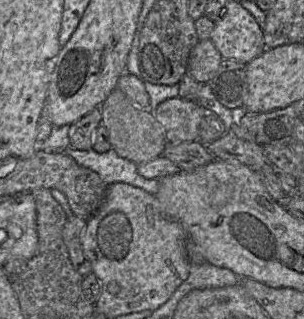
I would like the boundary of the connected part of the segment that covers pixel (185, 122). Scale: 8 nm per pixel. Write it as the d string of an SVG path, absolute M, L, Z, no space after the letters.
M180 97L169 98L151 110L164 129L168 142L198 141L200 124L207 109L196 101Z

